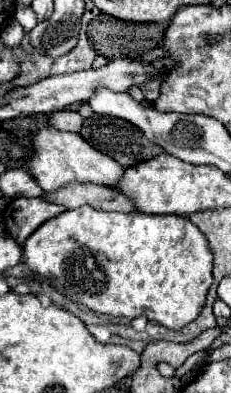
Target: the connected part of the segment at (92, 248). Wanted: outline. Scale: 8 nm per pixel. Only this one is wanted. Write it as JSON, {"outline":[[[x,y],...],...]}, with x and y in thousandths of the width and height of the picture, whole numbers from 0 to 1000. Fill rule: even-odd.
{"outline":[[[333,529],[290,534],[186,575],[169,575],[100,626],[117,651],[117,677],[134,692],[212,707],[238,718],[247,738],[325,768],[377,779],[420,799],[463,804],[532,804],[593,809],[628,804],[654,819],[680,819],[740,840],[784,840],[818,819],[835,819],[887,779],[905,728],[922,718],[913,672],[922,641],[861,590],[861,580],[801,550],[714,545],[610,545],[610,539],[446,539],[411,529]]]}

